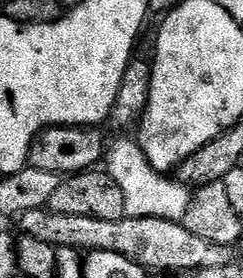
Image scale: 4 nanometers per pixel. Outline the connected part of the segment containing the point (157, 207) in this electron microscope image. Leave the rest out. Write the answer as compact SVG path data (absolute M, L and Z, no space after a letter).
M120 140L107 149L104 158L106 173L112 176L124 193L125 212L129 218L156 218L183 221L190 207L191 187L152 168L139 141Z

